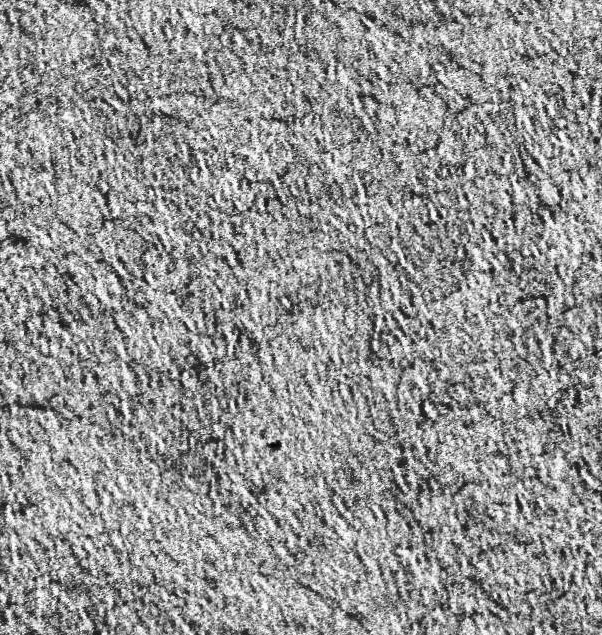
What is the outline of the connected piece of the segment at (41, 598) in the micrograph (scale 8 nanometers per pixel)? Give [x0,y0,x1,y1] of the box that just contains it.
[25,588,57,616]

